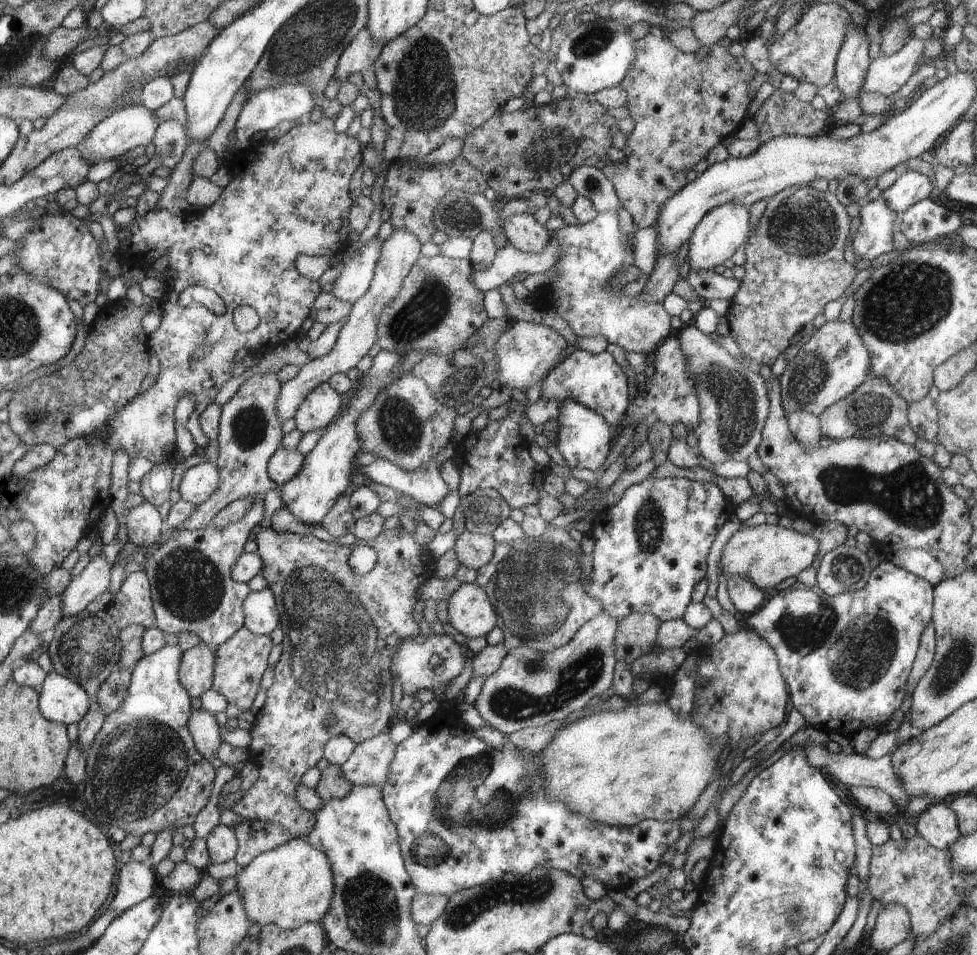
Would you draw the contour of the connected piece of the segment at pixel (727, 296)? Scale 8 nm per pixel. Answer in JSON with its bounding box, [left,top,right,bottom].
[685,270,740,301]

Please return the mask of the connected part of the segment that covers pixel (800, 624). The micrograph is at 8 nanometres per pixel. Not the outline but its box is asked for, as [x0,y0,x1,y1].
[736,560,934,741]

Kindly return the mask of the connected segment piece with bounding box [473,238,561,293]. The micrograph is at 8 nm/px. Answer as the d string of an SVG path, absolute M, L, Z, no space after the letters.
M551 238L548 247L540 253L523 252L508 244L496 250L490 268L483 272L473 272L473 282L479 290L486 293L508 283L518 274L534 275L551 270L558 260L561 260L561 252L556 238Z

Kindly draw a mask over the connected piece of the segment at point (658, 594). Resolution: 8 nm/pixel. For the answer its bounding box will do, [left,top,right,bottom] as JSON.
[588,476,735,622]

